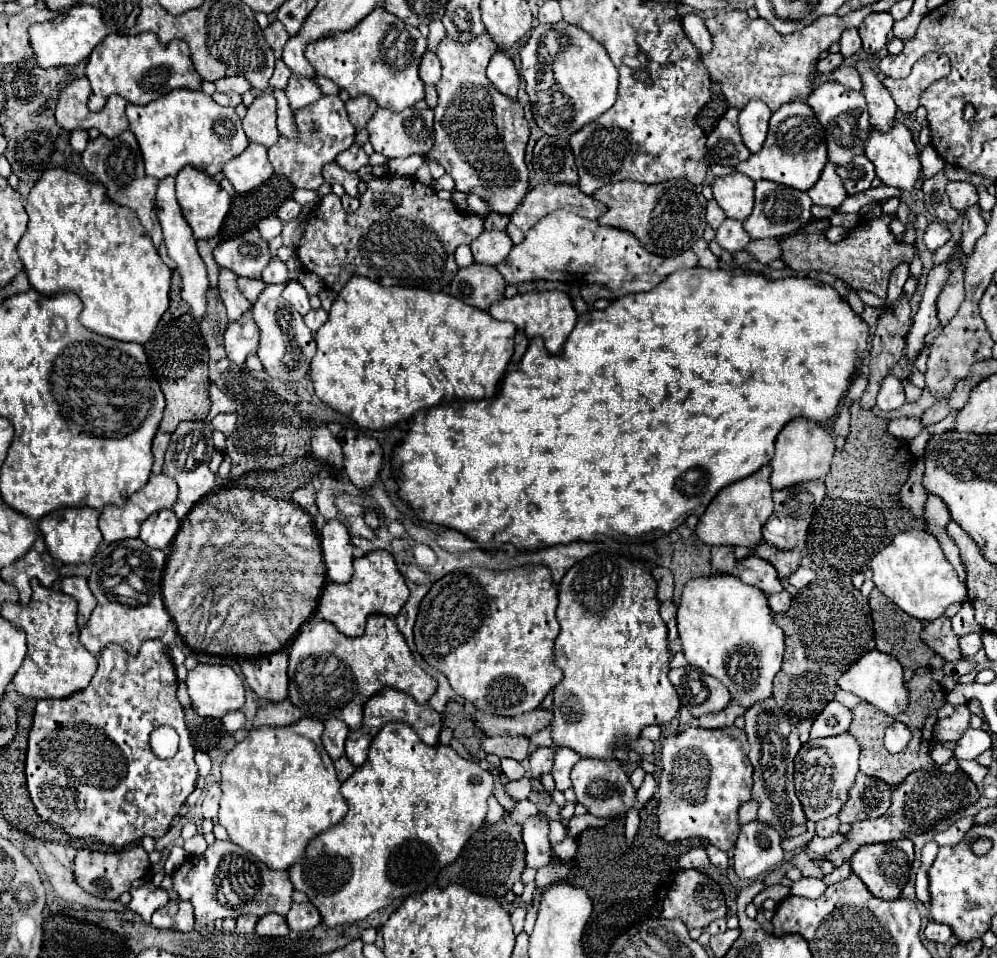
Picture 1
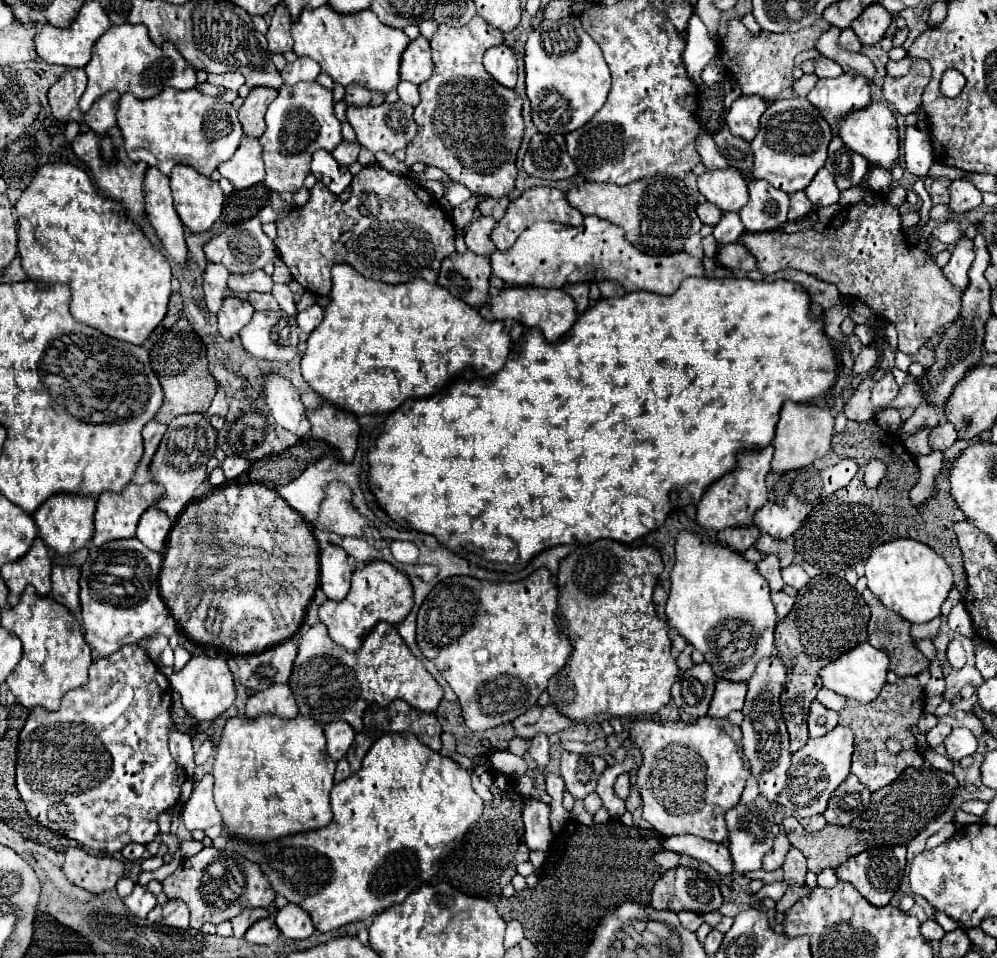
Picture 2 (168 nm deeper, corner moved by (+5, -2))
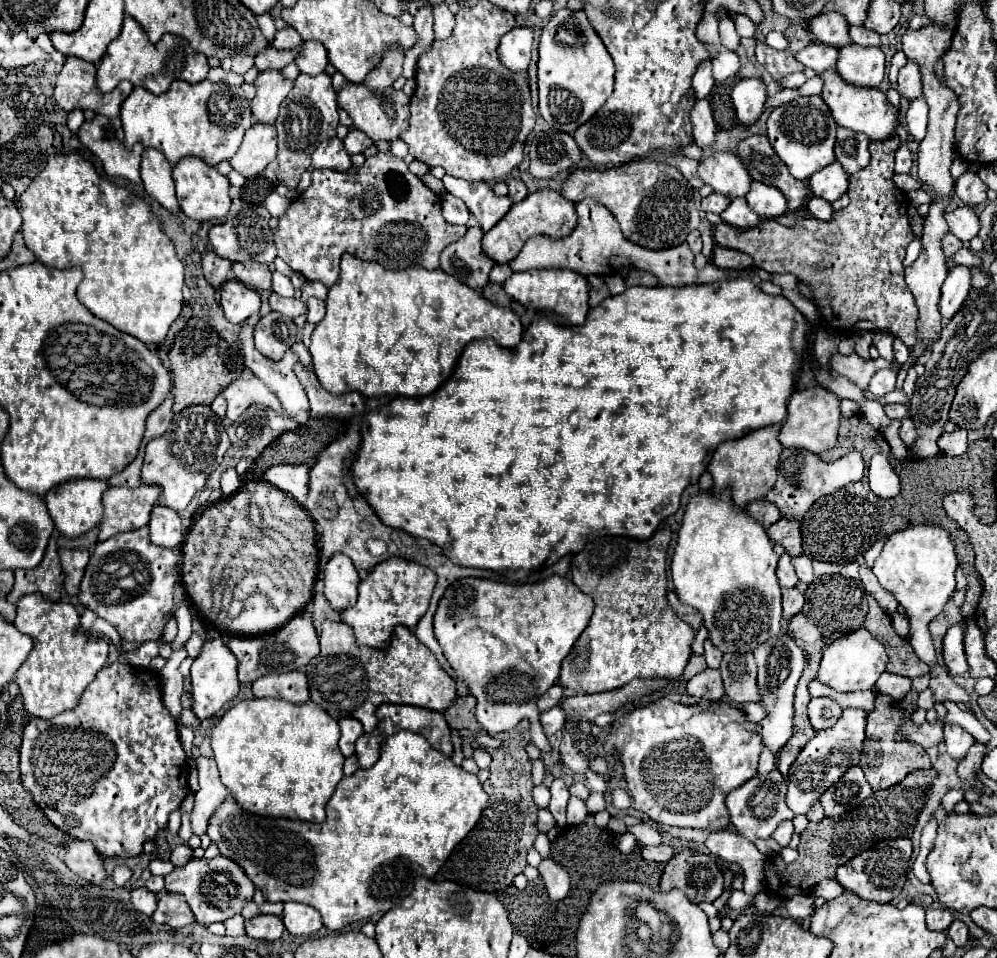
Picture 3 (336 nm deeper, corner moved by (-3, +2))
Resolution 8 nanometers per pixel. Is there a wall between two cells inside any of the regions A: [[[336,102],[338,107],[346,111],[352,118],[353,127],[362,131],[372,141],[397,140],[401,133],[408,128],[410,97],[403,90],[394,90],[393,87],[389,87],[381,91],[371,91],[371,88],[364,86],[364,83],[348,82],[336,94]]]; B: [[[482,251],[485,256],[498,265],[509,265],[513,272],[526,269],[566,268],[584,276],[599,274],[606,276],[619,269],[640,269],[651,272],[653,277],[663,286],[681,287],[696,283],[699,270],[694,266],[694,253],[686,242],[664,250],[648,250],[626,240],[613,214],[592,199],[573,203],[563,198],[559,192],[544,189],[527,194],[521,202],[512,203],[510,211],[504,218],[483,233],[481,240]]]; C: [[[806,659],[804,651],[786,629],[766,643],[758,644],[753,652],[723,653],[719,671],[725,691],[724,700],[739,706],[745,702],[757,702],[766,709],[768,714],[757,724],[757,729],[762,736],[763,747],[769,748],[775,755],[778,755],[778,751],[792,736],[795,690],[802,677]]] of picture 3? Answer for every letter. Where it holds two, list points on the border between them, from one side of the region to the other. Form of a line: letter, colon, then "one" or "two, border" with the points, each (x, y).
A: one
B: two, border (575, 203), (576, 222), (567, 235), (557, 239), (540, 234), (531, 236), (509, 265)
C: two, border (753, 652), (756, 665), (756, 683), (760, 694), (759, 702)

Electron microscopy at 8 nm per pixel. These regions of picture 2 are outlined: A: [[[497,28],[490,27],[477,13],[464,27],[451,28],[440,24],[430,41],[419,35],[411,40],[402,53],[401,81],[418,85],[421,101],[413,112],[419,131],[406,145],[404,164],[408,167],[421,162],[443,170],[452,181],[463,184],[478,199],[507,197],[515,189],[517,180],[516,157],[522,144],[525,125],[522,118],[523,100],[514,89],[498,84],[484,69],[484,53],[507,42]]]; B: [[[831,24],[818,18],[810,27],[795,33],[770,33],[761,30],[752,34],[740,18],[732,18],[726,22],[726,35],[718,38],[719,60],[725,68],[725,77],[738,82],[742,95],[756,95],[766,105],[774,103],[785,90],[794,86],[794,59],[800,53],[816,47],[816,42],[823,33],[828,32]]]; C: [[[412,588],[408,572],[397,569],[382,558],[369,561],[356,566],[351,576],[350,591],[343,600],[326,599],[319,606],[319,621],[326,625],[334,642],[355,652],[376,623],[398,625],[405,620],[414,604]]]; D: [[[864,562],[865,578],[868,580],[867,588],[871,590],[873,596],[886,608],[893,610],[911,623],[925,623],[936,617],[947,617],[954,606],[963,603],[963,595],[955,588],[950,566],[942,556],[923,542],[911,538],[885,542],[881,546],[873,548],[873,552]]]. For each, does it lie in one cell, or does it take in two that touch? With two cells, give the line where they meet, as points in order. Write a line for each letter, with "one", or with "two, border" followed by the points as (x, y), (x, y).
A: two, border (429, 41), (433, 70), (431, 76), (418, 85)
B: one
C: one
D: two, border (954, 586), (947, 593), (940, 606), (941, 615)

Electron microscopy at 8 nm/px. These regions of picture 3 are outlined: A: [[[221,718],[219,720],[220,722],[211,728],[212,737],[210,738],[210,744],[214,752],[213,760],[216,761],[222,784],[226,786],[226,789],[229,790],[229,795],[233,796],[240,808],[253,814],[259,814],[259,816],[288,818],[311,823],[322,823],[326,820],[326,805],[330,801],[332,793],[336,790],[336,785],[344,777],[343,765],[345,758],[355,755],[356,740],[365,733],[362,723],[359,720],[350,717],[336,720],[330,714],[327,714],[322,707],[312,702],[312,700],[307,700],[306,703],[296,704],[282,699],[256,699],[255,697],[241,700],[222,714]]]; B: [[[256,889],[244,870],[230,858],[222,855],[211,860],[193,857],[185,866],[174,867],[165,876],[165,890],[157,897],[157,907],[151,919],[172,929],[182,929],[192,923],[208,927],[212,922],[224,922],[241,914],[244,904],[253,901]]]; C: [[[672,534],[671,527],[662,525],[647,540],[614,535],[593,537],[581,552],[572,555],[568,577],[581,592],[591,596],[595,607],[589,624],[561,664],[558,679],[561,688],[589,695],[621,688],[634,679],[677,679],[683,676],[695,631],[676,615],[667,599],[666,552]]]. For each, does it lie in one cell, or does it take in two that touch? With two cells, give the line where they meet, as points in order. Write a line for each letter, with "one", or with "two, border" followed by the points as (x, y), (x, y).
A: two, border (337, 720), (340, 731), (338, 746), (345, 757)
B: two, border (164, 892), (179, 893), (191, 909), (195, 922)
C: one

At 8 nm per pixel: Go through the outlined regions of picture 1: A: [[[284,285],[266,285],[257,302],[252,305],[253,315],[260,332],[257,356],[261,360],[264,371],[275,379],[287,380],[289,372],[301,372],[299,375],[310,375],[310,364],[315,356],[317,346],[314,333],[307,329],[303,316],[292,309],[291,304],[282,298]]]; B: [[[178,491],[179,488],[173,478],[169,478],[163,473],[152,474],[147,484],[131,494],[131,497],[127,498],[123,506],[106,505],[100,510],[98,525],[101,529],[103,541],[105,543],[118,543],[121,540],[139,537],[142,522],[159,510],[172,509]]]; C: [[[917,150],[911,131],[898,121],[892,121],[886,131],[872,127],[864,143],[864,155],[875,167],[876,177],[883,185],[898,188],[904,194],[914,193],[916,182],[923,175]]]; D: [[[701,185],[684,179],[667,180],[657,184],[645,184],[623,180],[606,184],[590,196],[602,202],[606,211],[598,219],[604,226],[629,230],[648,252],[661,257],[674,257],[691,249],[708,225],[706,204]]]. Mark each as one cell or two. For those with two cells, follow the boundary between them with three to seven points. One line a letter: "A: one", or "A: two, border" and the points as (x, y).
A: one
B: one
C: one
D: one

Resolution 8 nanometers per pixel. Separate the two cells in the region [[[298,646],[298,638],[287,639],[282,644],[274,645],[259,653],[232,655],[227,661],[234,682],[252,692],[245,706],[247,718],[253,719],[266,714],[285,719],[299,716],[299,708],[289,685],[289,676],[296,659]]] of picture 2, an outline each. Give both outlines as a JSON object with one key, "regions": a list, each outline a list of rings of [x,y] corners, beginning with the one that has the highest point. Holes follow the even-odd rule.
{"regions":[[[[293,638],[259,653],[232,655],[227,663],[234,682],[251,692],[289,683],[298,646],[298,638]]],[[[289,683],[274,684],[270,688],[251,693],[246,702],[245,716],[253,719],[266,714],[285,719],[299,716],[299,708]]]]}

